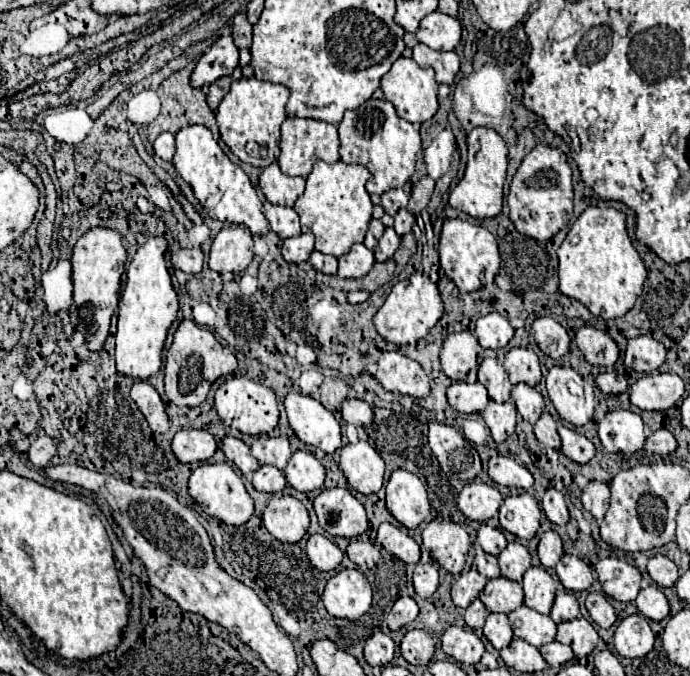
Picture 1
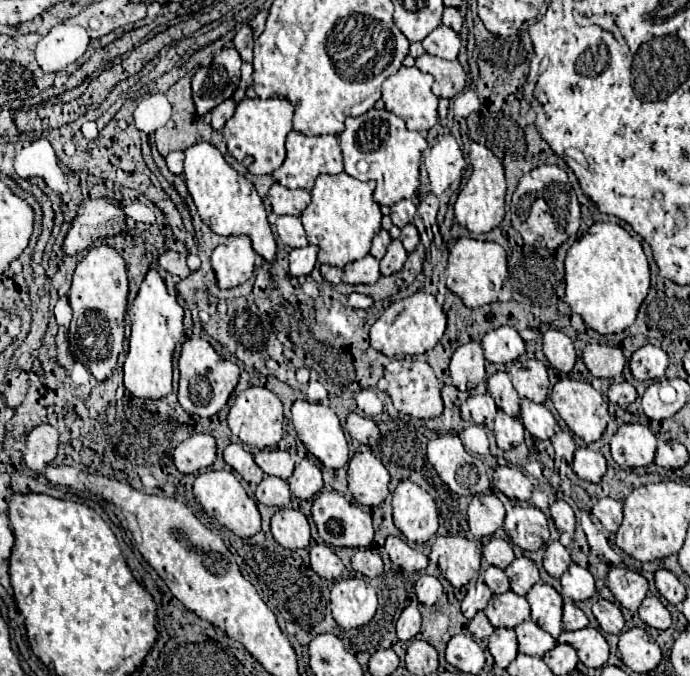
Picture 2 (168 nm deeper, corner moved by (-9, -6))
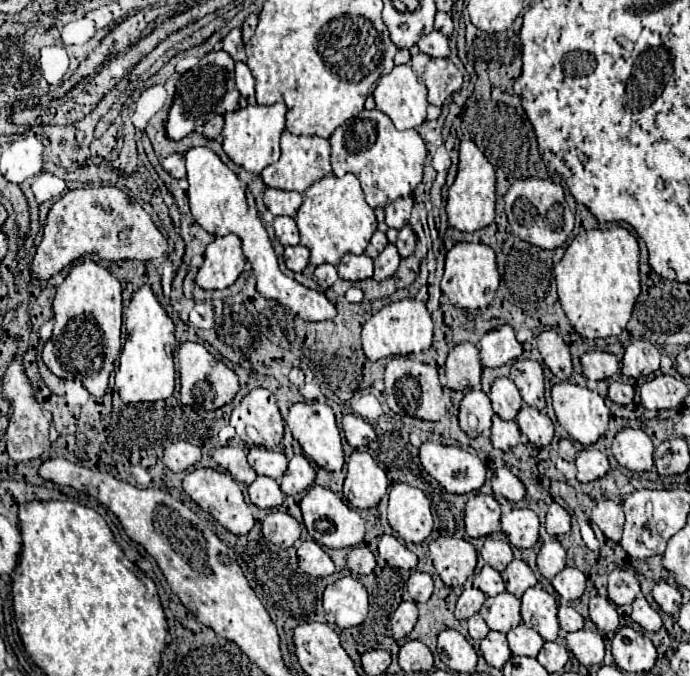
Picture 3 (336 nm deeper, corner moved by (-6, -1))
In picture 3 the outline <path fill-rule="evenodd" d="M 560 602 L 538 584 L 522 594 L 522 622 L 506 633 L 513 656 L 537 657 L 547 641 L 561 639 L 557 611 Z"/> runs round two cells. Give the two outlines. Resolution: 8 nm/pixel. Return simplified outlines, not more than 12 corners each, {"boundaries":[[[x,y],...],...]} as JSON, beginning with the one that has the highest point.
{"boundaries":[[[538,584],[521,598],[522,622],[544,642],[562,637],[560,602]],[[524,622],[506,636],[513,656],[537,657],[545,643]]]}

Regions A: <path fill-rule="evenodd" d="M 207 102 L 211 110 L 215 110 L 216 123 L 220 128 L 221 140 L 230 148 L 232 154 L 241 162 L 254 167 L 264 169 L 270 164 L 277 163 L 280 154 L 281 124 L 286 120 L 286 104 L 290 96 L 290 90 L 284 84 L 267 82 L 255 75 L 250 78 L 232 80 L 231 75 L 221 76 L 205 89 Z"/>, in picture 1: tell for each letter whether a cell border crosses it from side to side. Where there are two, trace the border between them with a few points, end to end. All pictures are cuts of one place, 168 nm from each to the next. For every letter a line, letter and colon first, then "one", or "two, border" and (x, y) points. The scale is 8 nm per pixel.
A: two, border (233, 80), (227, 92), (219, 101), (215, 111)

